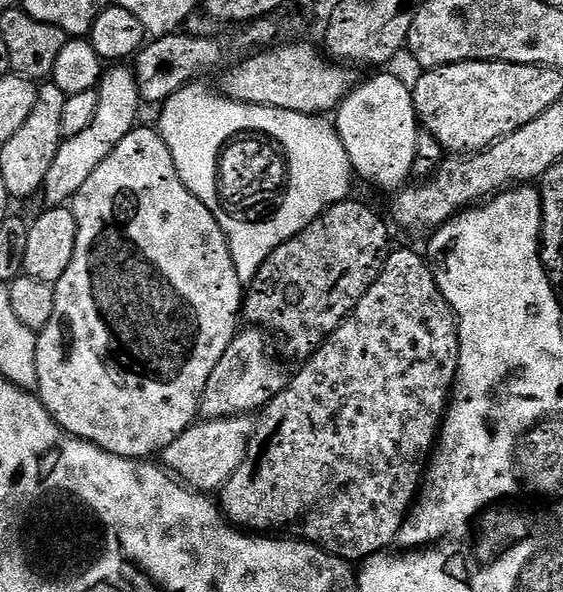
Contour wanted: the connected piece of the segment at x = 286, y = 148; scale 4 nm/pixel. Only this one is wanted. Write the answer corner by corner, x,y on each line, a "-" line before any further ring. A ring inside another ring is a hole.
202,84
185,86
167,102
161,103
162,115
158,118
156,129
172,152
180,180
184,180
188,192
192,192
200,204
208,202
214,194
256,194
253,226
235,223
225,229
236,272
242,283
248,284
256,272
260,272
264,260
268,260
268,256
272,256
280,244
308,228
308,224
312,224
312,220
319,218
329,206
345,202
351,197
352,171
348,152
344,152
338,129
329,117
237,102
223,96
217,89
209,90
206,86
198,85

